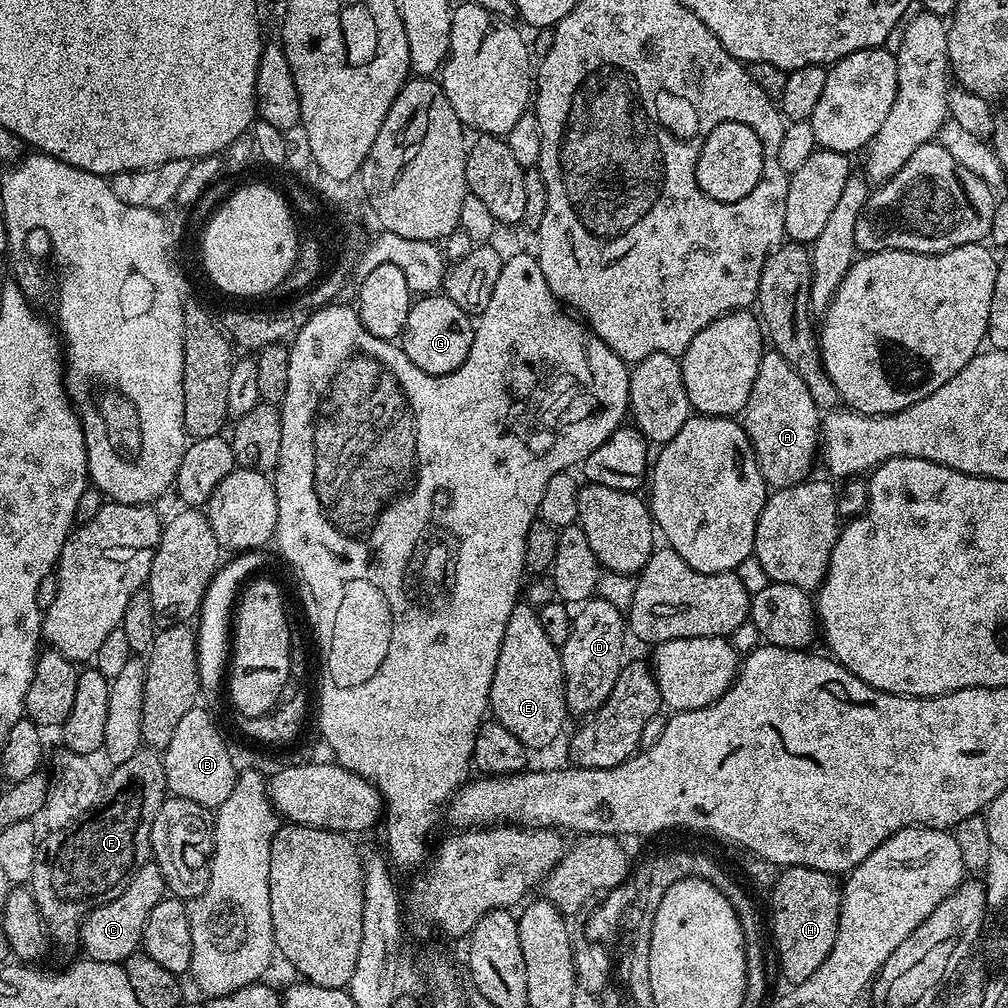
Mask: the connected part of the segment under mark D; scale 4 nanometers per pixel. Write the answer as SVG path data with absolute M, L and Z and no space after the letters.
M601 598L585 600L575 609L572 617L570 638L560 648L562 670L564 671L564 697L568 703L569 713L584 712L591 714L606 702L610 690L614 690L614 682L618 682L618 674L624 669L624 632L626 636L626 616L609 601Z

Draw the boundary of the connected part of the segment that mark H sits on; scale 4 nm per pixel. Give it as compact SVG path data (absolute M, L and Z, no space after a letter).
M785 867L776 879L770 892L770 930L777 935L772 944L780 955L780 972L788 979L789 985L806 982L806 978L826 962L838 934L841 891L841 881L833 873L813 868Z

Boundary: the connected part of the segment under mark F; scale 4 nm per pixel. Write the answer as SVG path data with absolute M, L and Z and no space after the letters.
M142 750L134 754L130 762L115 765L111 771L103 781L100 801L75 827L57 835L60 837L45 852L43 849L42 858L37 859L30 881L32 893L38 902L38 910L48 922L49 937L55 943L57 940L64 948L77 947L84 917L90 915L100 904L110 902L123 894L132 880L132 875L142 864L149 863L152 856L154 814L158 814L168 792L163 759L155 751Z

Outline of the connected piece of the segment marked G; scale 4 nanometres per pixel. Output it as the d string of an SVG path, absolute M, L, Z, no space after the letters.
M443 294L421 295L408 311L402 347L406 358L410 358L418 370L431 376L445 376L466 362L475 333L473 317L463 312L451 298Z

